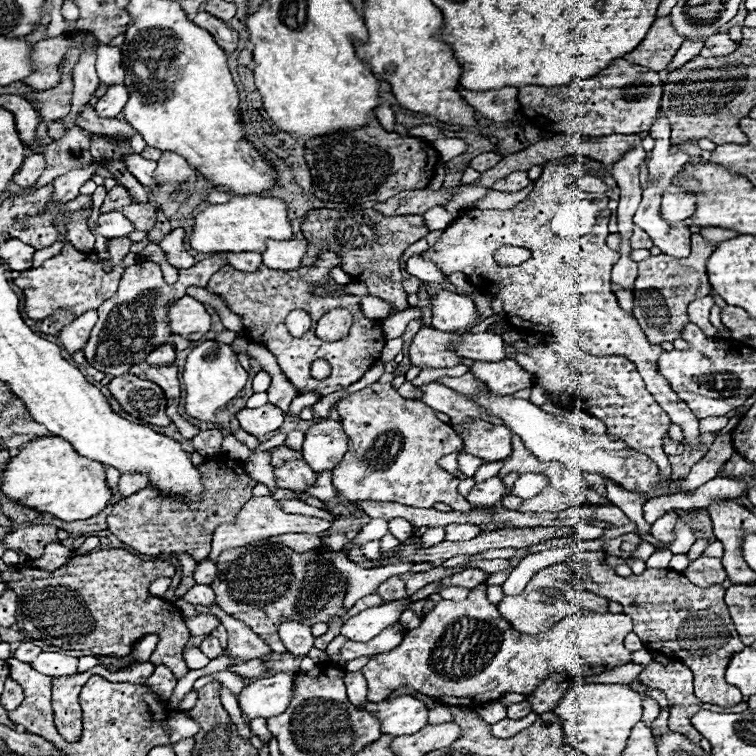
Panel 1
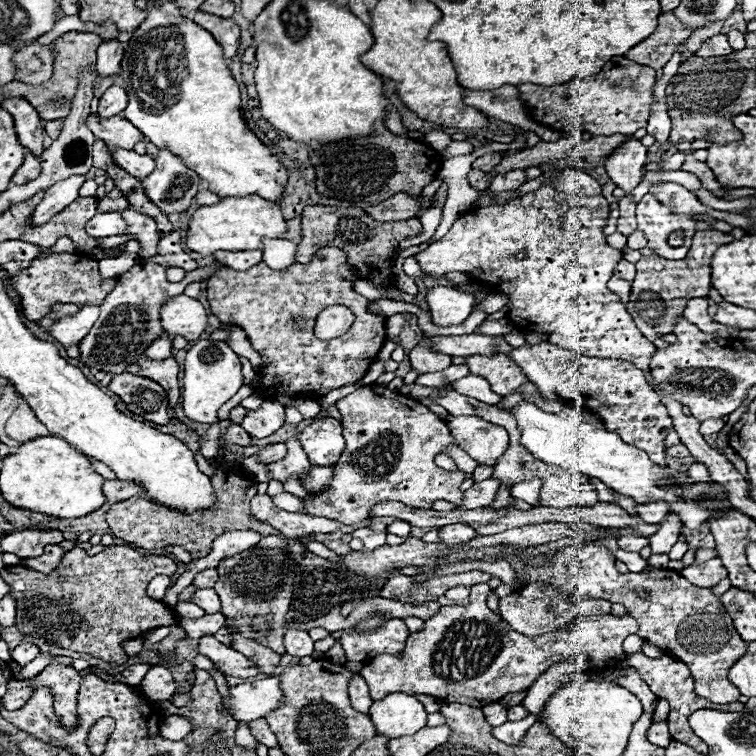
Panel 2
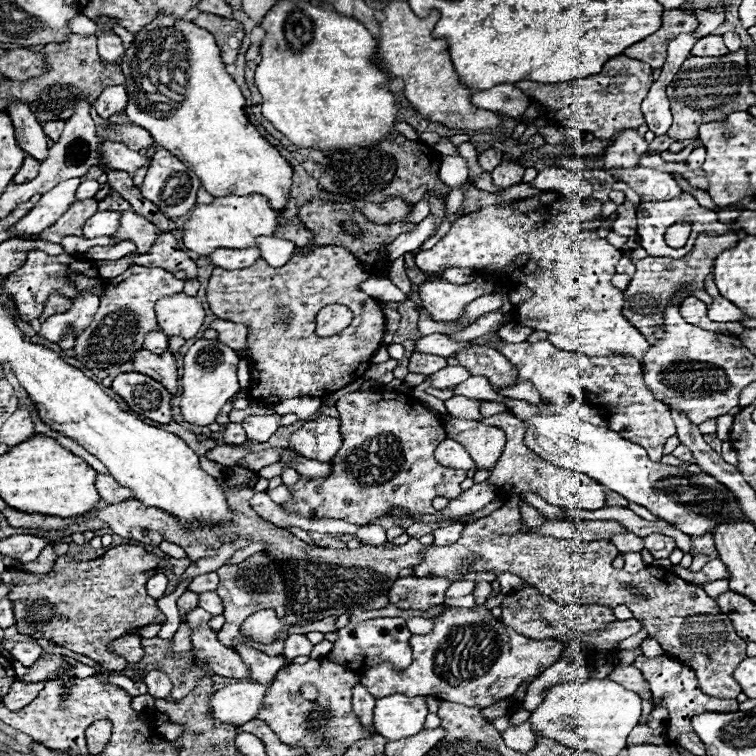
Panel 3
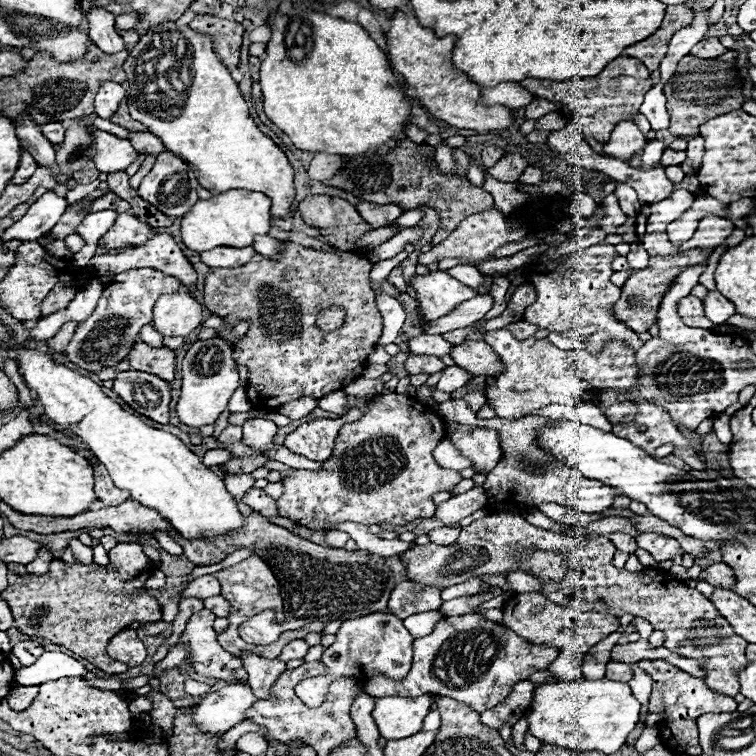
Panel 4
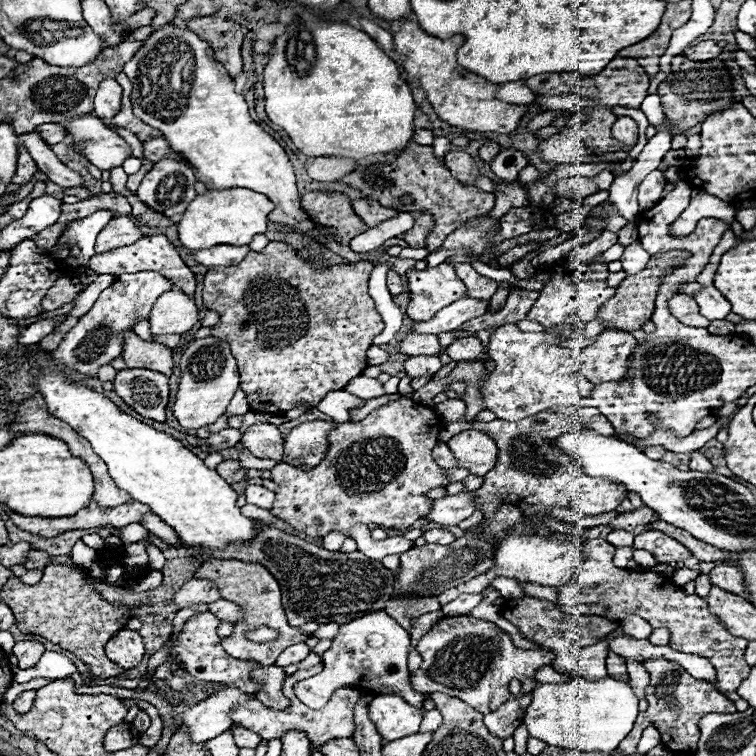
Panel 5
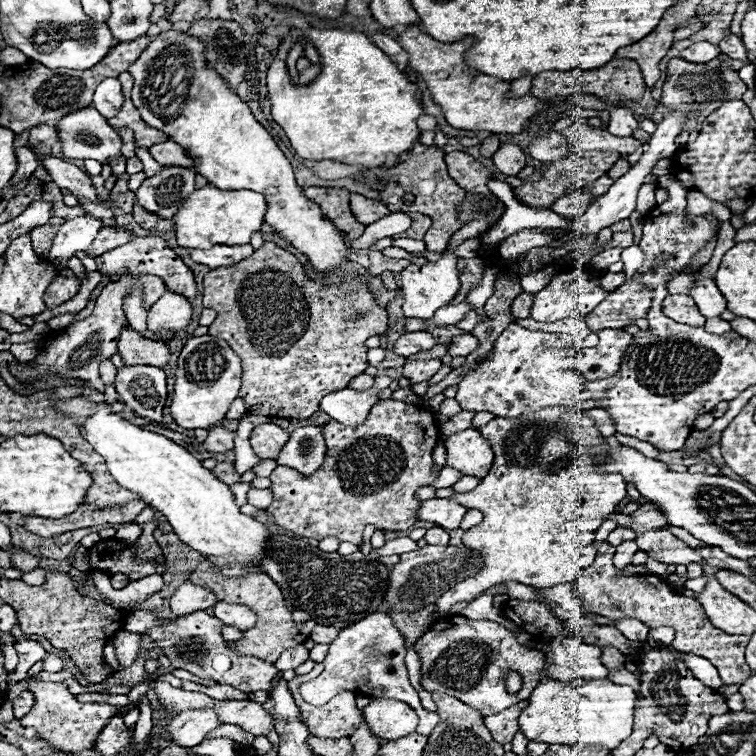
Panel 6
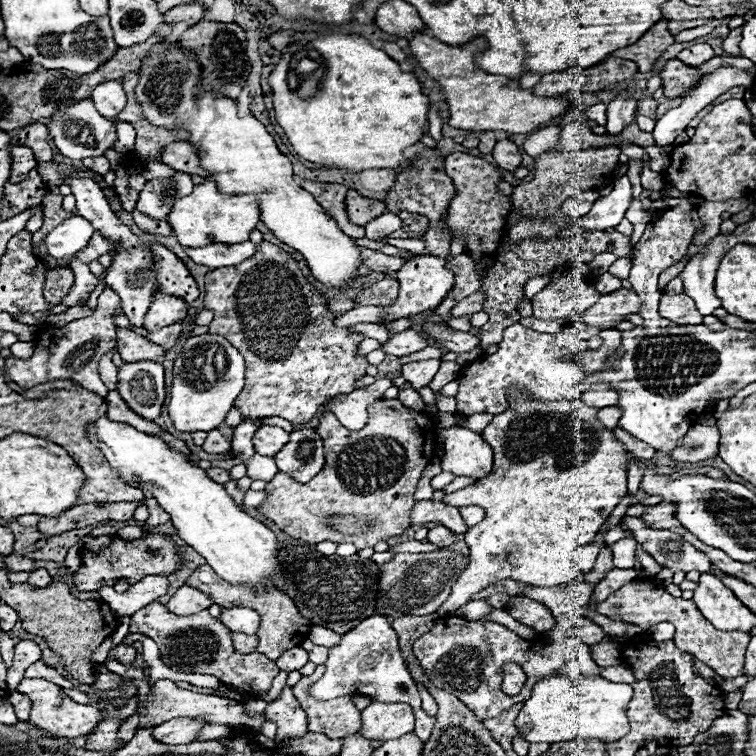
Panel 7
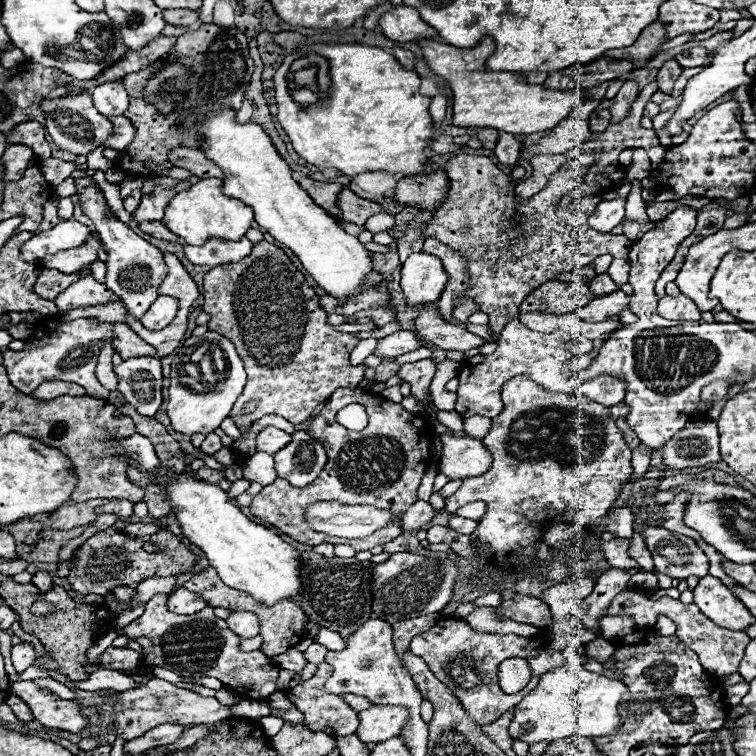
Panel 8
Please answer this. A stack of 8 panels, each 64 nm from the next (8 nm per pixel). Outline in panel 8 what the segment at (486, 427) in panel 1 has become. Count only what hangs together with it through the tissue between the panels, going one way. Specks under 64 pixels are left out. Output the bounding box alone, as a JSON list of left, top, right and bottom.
[438,432,492,480]

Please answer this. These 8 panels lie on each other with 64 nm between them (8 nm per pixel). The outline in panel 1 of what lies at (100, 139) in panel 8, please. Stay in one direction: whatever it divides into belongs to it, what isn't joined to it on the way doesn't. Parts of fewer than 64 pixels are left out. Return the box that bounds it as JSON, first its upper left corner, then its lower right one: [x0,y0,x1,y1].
[124,154,156,188]

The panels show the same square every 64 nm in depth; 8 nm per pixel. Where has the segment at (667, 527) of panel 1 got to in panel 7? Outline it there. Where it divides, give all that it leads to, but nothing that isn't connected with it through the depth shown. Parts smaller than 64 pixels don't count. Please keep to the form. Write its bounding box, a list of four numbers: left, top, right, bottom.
[626,518,710,574]

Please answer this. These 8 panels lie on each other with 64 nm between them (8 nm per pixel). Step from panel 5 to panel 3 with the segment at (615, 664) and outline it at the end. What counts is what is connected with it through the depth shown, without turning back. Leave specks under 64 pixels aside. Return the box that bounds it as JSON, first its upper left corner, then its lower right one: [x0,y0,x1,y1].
[608,666,652,698]

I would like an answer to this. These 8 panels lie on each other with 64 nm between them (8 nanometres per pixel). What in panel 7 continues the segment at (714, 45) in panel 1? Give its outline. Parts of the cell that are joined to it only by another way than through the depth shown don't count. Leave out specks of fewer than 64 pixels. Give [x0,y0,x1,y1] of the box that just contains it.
[676,44,714,66]

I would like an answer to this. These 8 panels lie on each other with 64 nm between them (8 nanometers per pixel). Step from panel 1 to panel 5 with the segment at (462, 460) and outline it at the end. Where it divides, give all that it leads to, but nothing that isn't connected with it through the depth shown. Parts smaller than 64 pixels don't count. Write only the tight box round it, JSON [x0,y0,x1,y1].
[432,442,456,468]

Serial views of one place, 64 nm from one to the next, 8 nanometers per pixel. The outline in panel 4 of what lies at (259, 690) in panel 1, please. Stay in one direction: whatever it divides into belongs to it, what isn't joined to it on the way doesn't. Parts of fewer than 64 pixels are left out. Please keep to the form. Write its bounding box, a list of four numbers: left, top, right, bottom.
[192,684,256,734]

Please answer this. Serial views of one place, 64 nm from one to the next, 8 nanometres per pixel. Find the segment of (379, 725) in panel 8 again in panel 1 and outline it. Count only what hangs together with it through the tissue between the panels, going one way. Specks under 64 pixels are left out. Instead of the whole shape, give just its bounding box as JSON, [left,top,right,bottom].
[366,694,428,736]

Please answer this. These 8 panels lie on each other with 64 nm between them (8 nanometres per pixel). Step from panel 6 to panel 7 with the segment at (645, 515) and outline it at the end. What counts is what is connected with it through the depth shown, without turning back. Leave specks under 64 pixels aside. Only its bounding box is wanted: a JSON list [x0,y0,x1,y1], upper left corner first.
[642,502,686,532]

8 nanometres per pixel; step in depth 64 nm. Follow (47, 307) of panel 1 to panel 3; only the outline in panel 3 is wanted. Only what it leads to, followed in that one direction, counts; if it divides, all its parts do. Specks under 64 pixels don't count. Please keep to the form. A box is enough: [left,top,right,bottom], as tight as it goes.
[2,250,106,322]

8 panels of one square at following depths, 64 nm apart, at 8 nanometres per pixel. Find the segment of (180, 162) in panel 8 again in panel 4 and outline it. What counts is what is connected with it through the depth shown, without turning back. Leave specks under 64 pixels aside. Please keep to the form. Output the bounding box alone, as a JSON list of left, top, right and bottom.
[130,132,166,156]

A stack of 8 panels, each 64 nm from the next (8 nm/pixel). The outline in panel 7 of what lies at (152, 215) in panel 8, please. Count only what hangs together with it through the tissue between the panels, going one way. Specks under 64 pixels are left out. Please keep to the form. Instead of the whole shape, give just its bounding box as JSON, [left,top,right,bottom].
[136,172,194,220]

